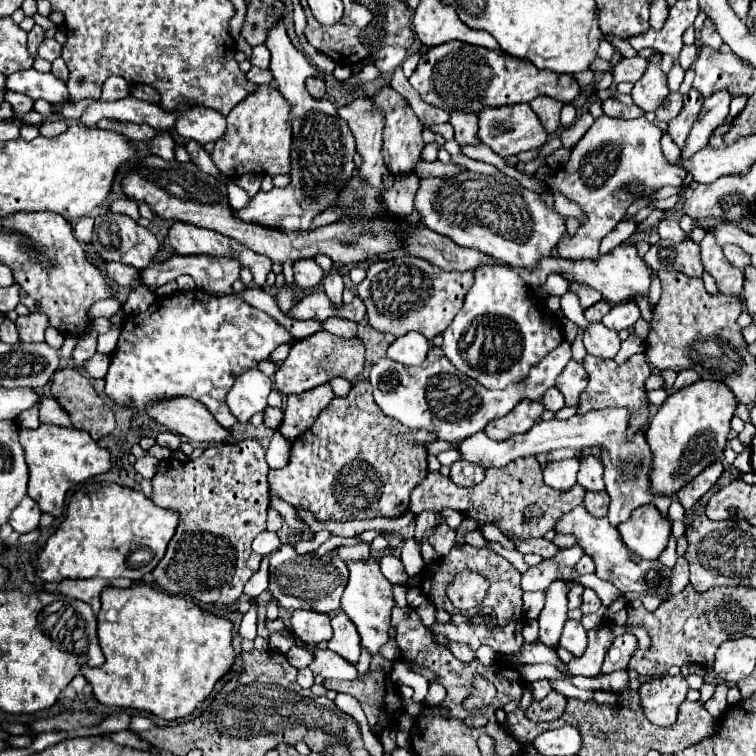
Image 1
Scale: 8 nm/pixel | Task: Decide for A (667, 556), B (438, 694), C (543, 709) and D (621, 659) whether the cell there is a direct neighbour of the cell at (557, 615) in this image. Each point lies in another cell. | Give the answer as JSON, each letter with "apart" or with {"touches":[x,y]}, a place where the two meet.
{"A":"apart","B":"apart","C":"apart","D":"apart"}

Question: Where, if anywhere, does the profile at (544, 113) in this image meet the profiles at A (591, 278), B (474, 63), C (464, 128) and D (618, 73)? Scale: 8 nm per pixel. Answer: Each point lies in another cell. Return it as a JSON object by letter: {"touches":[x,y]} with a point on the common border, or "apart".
{"A":"apart","B":{"touches":[547,95]},"C":"apart","D":"apart"}

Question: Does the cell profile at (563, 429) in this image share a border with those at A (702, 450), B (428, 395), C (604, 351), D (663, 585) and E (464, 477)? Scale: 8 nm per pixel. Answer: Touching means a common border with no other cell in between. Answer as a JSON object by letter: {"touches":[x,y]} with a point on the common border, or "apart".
{"A":{"touches":[650,461]},"B":{"touches":[469,436]},"C":"apart","D":{"touches":[610,523]},"E":{"touches":[473,463]}}

